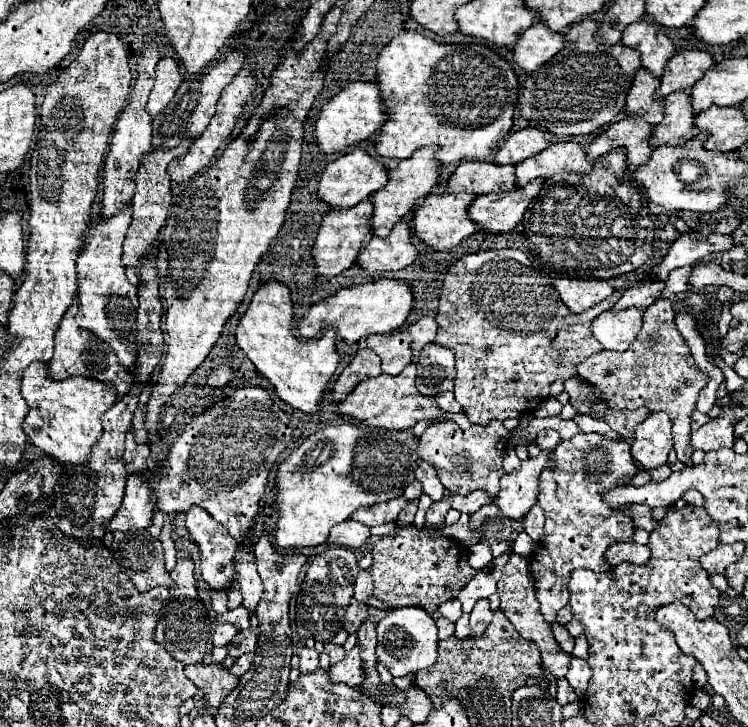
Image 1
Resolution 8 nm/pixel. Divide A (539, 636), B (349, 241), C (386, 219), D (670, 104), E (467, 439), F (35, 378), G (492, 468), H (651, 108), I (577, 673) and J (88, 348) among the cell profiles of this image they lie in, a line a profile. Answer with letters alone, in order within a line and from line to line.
A
B
C
D
E G
F
H
I
J

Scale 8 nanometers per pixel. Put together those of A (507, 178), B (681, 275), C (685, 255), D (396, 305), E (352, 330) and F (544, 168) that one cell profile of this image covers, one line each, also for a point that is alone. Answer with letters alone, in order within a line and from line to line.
A
B
C
D E
F

